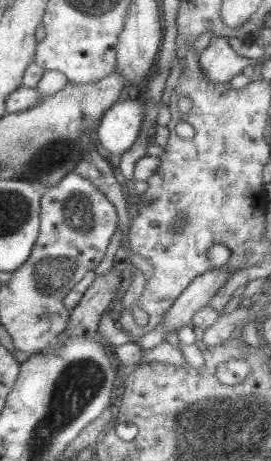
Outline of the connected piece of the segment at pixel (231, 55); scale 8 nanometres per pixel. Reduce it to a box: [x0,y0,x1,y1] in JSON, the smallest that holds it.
[201,35,251,84]

